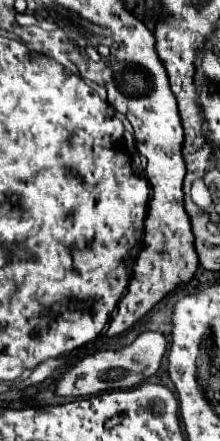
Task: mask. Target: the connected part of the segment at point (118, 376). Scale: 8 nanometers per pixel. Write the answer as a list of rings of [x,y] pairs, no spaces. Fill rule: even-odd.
[[[143,332],[133,344],[119,350],[105,350],[83,358],[69,372],[57,380],[59,396],[93,396],[105,390],[121,390],[143,384],[147,378],[155,376],[161,368],[161,360],[167,352],[167,338],[159,332]]]

